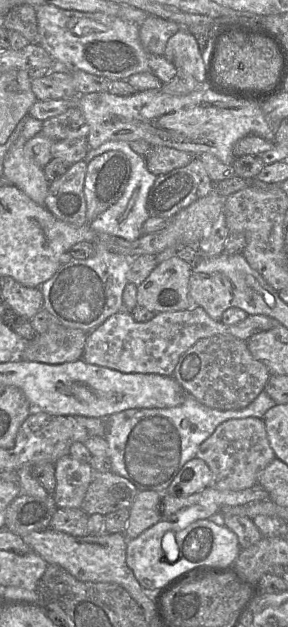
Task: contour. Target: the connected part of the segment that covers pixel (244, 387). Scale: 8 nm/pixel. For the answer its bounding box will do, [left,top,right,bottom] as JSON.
[173,335,272,411]

